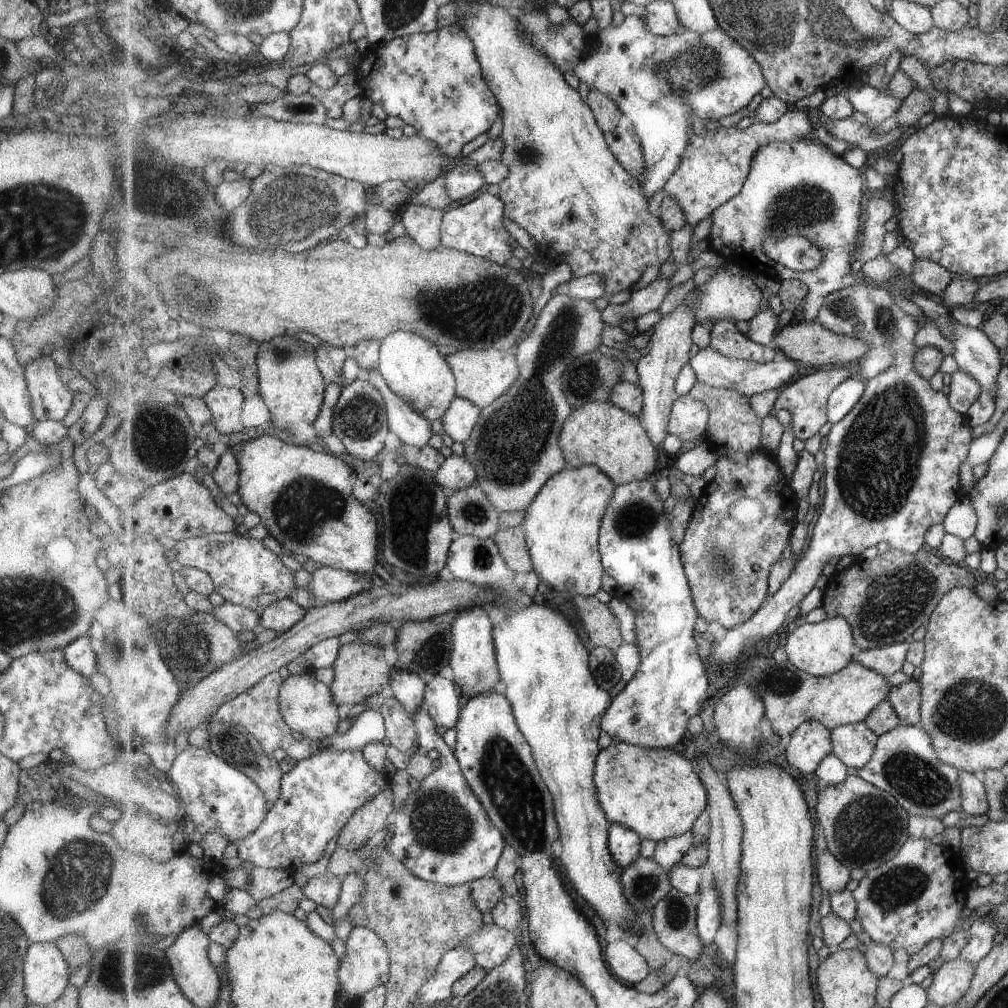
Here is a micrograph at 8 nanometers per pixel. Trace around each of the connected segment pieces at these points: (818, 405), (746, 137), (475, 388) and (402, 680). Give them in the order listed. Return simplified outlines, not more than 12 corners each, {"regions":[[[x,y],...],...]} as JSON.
{"regions":[[[829,366],[781,389],[776,408],[792,414],[806,442],[830,422],[828,400],[853,370]],[[808,110],[692,132],[662,188],[694,230],[743,190],[756,152],[813,134]],[[461,350],[448,357],[457,397],[481,408],[520,377],[515,352]],[[393,666],[390,695],[414,714],[425,707],[427,682]]]}

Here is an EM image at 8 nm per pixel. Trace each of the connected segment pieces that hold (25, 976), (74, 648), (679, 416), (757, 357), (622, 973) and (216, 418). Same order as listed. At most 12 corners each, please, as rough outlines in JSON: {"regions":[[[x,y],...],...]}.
{"regions":[[[52,942],[29,944],[22,958],[26,1004],[50,1006],[69,984]],[[95,633],[62,648],[65,664],[95,680]],[[688,395],[672,406],[668,434],[693,444],[708,430],[708,406]],[[717,322],[710,345],[726,357],[770,363],[779,354],[739,332]],[[625,940],[608,943],[605,960],[626,985],[650,973],[647,960]],[[217,385],[205,396],[221,434],[243,430],[241,388]]]}

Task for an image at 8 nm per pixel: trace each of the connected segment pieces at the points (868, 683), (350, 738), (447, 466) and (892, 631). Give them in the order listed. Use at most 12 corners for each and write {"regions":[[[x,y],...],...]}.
{"regions":[[[749,651],[736,682],[778,736],[860,723],[892,692],[853,661],[816,677]],[[368,709],[344,735],[324,739],[330,751],[362,750],[386,742],[386,720]],[[465,454],[451,455],[434,474],[447,491],[478,484],[476,466]],[[922,548],[858,559],[824,588],[856,646],[912,640],[977,578]]]}

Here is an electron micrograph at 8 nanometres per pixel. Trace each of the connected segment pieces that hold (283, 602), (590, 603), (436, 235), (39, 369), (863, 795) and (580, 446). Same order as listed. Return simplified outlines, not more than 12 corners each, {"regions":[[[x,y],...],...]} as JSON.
{"regions":[[[290,598],[261,613],[263,629],[280,635],[301,622],[307,609]],[[570,596],[591,644],[616,652],[620,618],[597,596]],[[409,202],[406,233],[426,251],[442,244],[442,209]],[[48,355],[24,366],[36,421],[61,421],[74,393]],[[859,775],[820,789],[839,862],[866,873],[909,840],[909,814]],[[619,381],[575,407],[559,444],[567,468],[595,465],[617,486],[655,472],[639,418],[644,392]]]}

